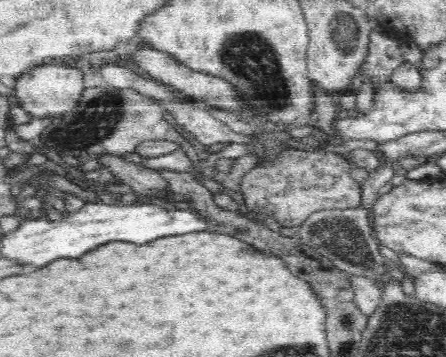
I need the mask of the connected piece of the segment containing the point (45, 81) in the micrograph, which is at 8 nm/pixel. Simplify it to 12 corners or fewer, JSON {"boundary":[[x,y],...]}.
{"boundary":[[40,65],[16,78],[32,117],[59,118],[82,97],[82,72]]}

